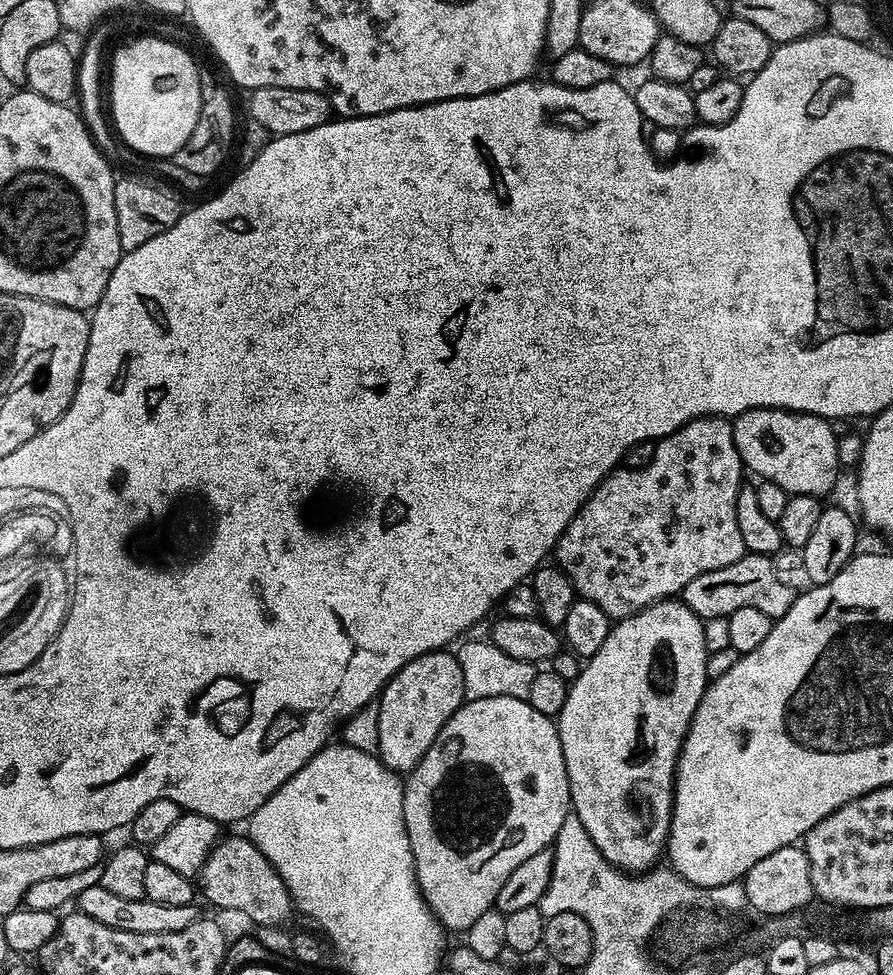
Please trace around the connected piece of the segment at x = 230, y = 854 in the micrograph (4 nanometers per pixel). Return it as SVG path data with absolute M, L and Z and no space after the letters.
M225 835L212 847L198 877L198 888L216 908L225 908L228 912L241 912L249 916L256 924L264 928L276 928L294 916L292 895L288 893L286 882L270 866L266 854L254 846L247 835Z

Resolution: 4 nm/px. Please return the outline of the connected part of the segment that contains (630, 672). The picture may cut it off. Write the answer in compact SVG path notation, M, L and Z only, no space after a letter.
M676 598L659 600L649 608L643 608L638 614L627 616L625 620L615 621L606 634L601 649L586 660L578 679L571 681L566 706L562 706L558 717L562 758L566 758L566 774L572 795L571 811L580 819L582 826L586 826L586 834L590 834L594 846L598 846L600 853L616 868L622 868L629 874L647 872L659 861L656 859L659 856L663 857L666 852L668 827L672 824L672 789L676 782L676 760L680 756L680 747L684 744L688 727L691 726L694 714L698 710L698 702L702 702L702 694L710 683L706 672L710 653L703 640L703 626L704 621Z

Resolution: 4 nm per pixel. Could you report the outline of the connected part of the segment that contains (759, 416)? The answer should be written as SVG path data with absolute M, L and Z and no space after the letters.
M755 408L735 417L731 425L734 446L738 446L740 461L745 469L751 475L753 472L760 480L778 482L778 486L782 486L782 490L786 490L791 495L827 497L827 492L835 486L836 479L842 473L836 445L838 432L832 429L835 427L829 421L820 416L811 416L805 412L788 412L785 408Z

